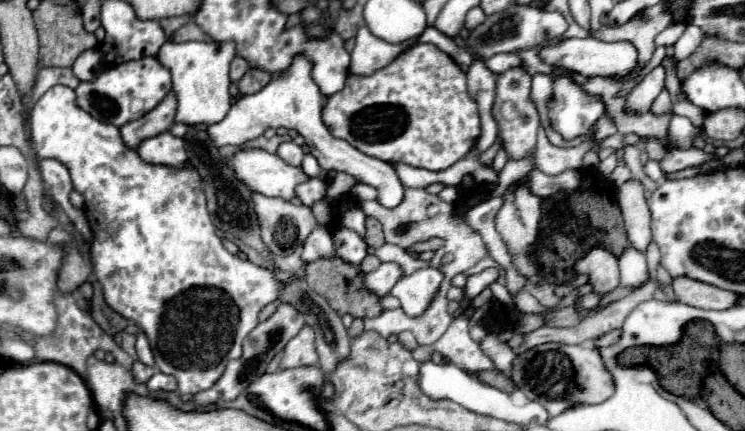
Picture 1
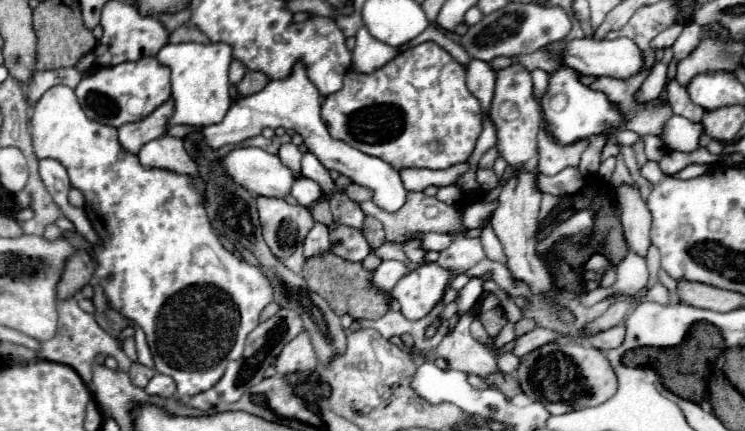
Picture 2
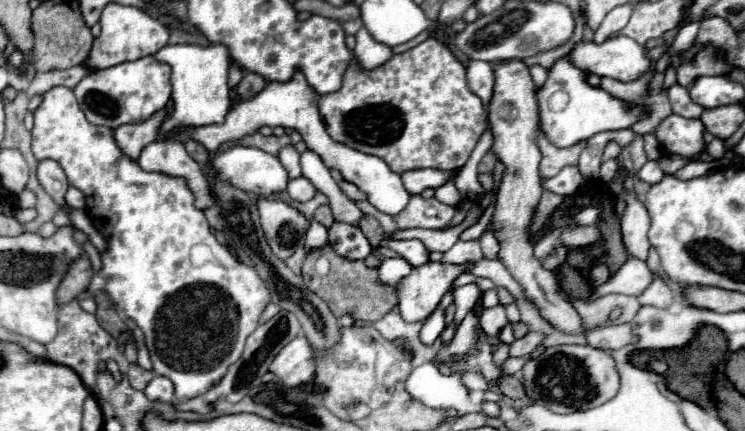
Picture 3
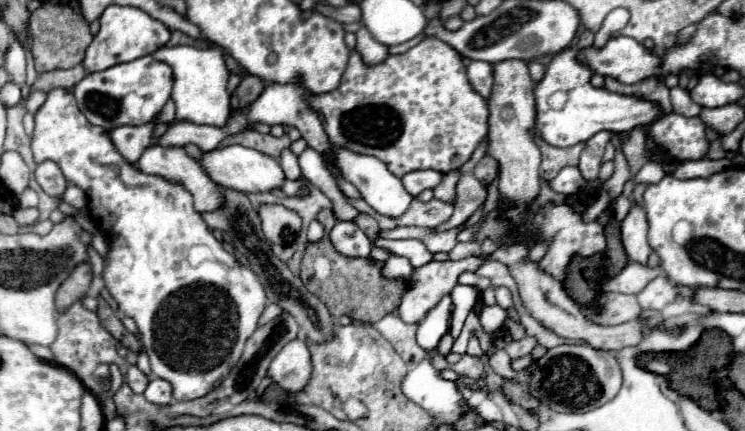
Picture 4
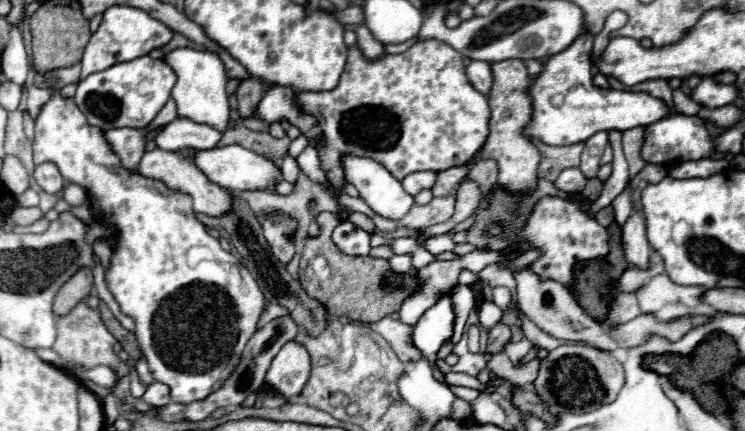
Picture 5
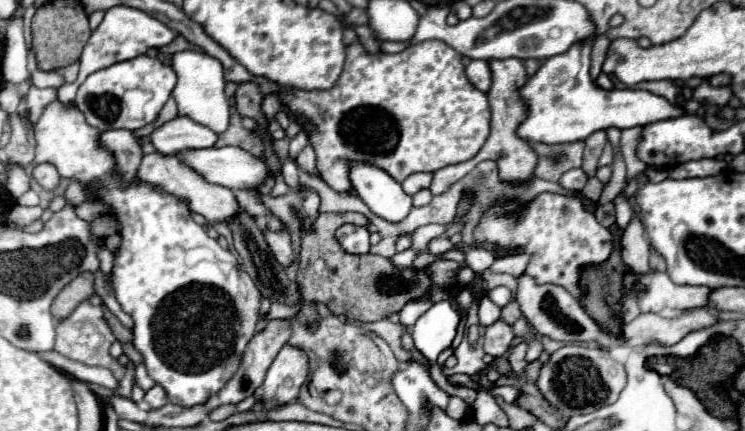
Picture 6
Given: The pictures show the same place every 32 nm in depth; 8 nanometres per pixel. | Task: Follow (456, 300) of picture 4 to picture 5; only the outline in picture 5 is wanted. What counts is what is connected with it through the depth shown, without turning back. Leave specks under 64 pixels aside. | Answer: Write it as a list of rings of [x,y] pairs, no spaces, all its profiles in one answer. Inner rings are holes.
[[[456,286],[452,290],[452,302],[454,302],[454,308],[456,308],[456,332],[452,336],[452,344],[458,344],[462,334],[464,334],[464,324],[466,324],[468,312],[476,304],[472,288],[470,286]]]

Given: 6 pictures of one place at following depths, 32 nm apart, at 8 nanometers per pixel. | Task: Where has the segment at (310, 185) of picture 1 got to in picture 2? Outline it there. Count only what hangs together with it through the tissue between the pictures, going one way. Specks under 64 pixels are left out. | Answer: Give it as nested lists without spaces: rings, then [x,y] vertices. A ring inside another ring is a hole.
[[[300,178],[292,184],[292,196],[298,200],[298,204],[306,206],[310,202],[314,202],[318,196],[322,194],[320,186],[308,178]]]

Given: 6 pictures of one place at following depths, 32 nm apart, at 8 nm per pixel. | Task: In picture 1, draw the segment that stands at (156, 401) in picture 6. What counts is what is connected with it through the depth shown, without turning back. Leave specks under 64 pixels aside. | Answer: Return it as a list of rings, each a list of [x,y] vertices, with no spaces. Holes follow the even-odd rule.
[[[156,372],[156,374],[148,380],[146,386],[148,386],[150,392],[174,392],[174,390],[176,390],[176,380],[174,380],[174,376]]]

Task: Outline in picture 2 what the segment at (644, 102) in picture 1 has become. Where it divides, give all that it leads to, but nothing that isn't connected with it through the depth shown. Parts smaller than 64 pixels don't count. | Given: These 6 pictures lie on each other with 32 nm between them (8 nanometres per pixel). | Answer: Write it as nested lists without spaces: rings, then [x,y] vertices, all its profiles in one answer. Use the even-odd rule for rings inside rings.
[[[666,48],[666,50],[664,50],[664,58],[652,68],[650,76],[648,76],[646,82],[642,84],[642,88],[640,88],[640,92],[638,92],[638,100],[648,102],[648,100],[652,100],[652,98],[656,98],[656,96],[662,94],[664,84],[666,84],[666,70],[668,70],[668,64],[672,62],[673,58],[672,48]]]

